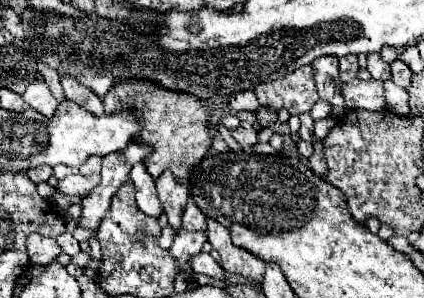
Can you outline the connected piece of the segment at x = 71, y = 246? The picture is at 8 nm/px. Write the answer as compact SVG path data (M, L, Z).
M63 232L61 236L57 236L57 244L61 246L61 250L69 256L75 256L79 254L79 242L69 234L69 232Z

